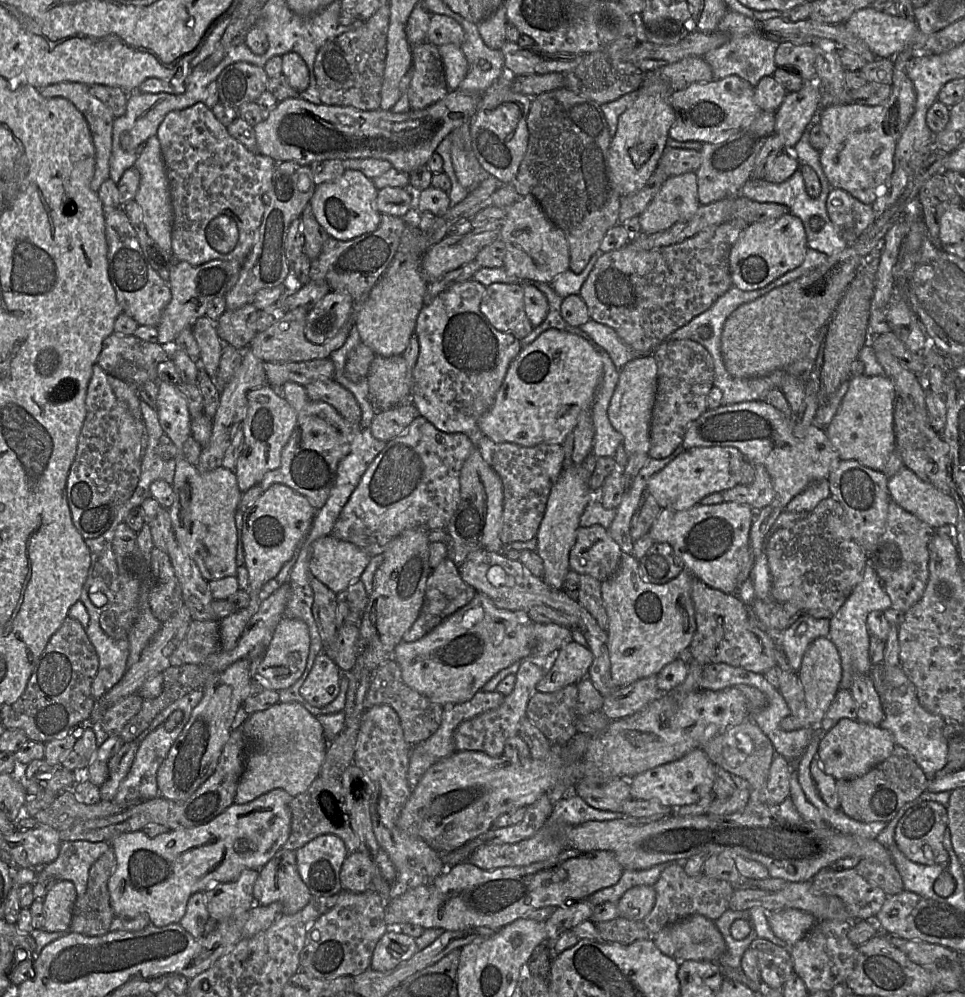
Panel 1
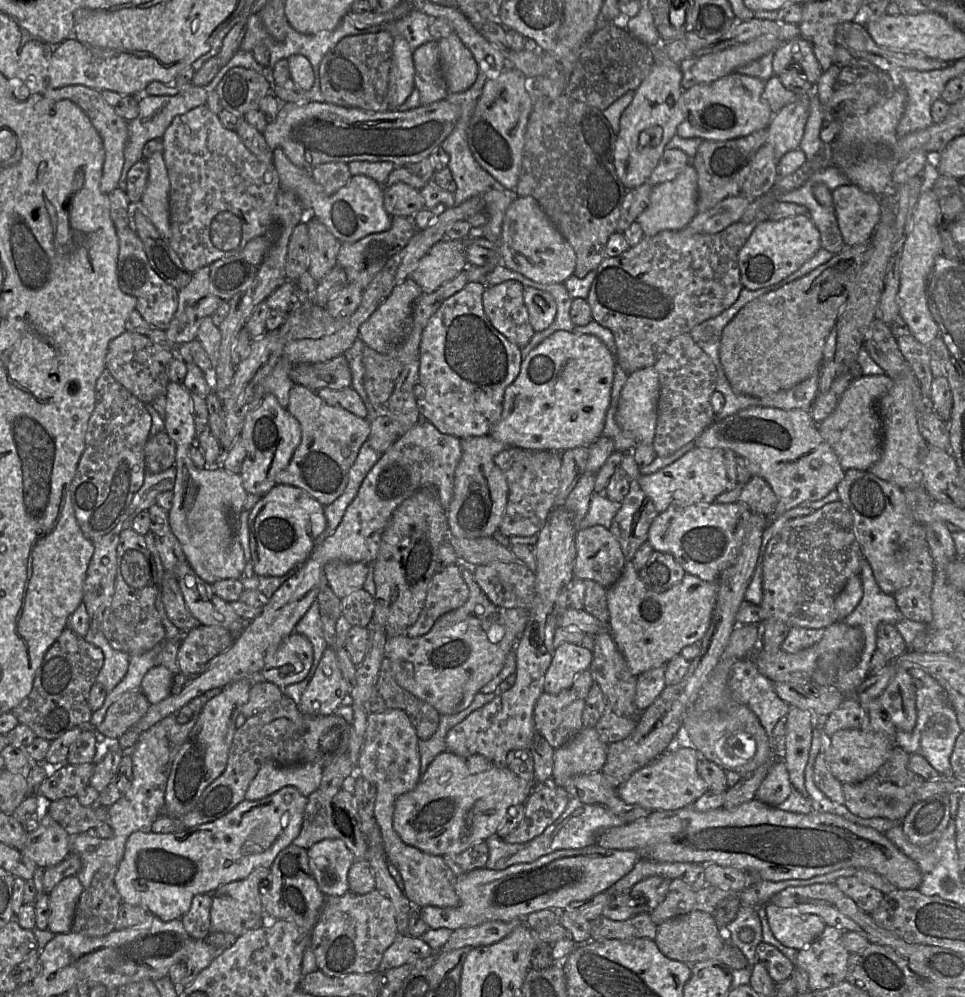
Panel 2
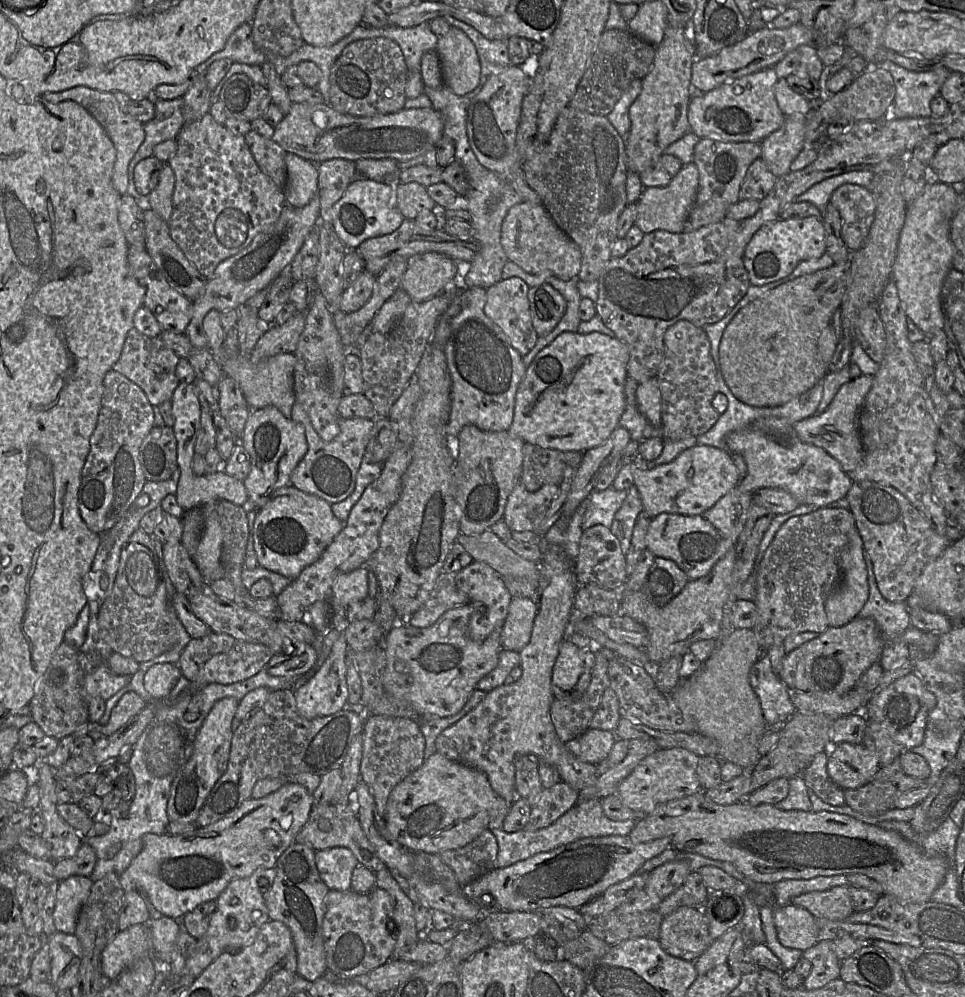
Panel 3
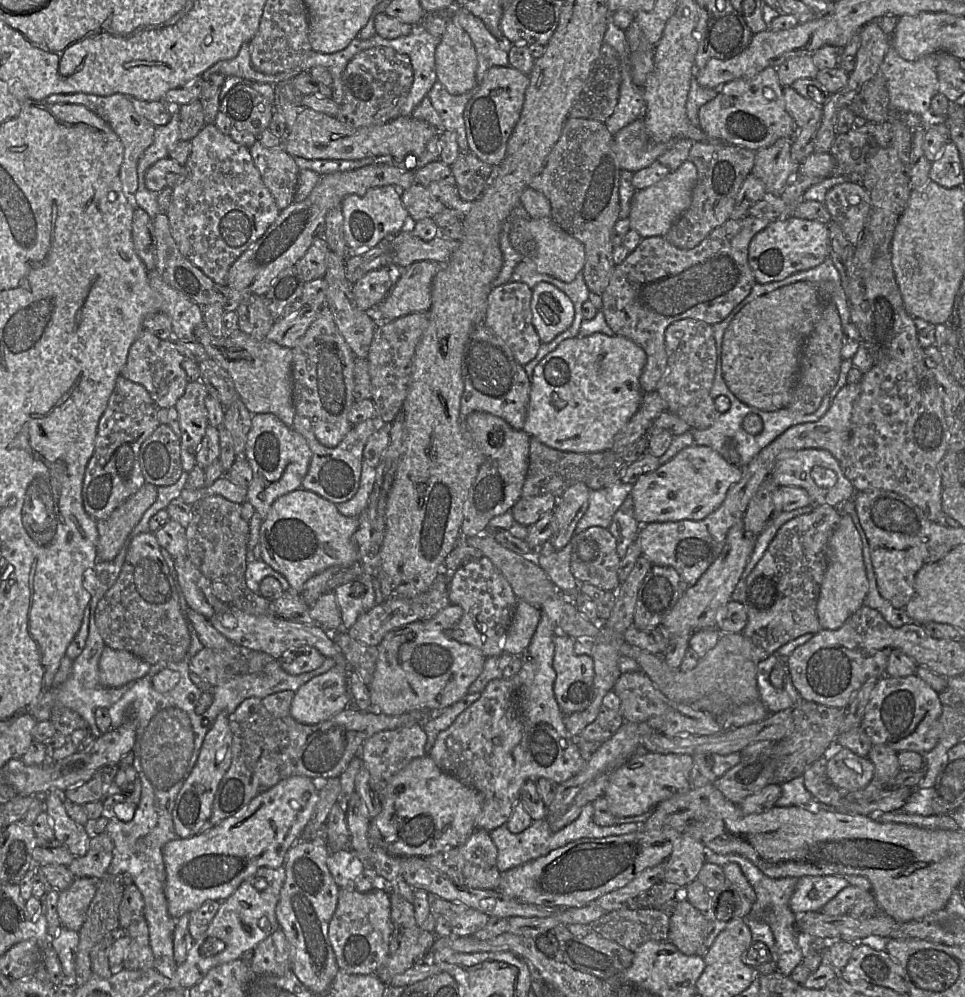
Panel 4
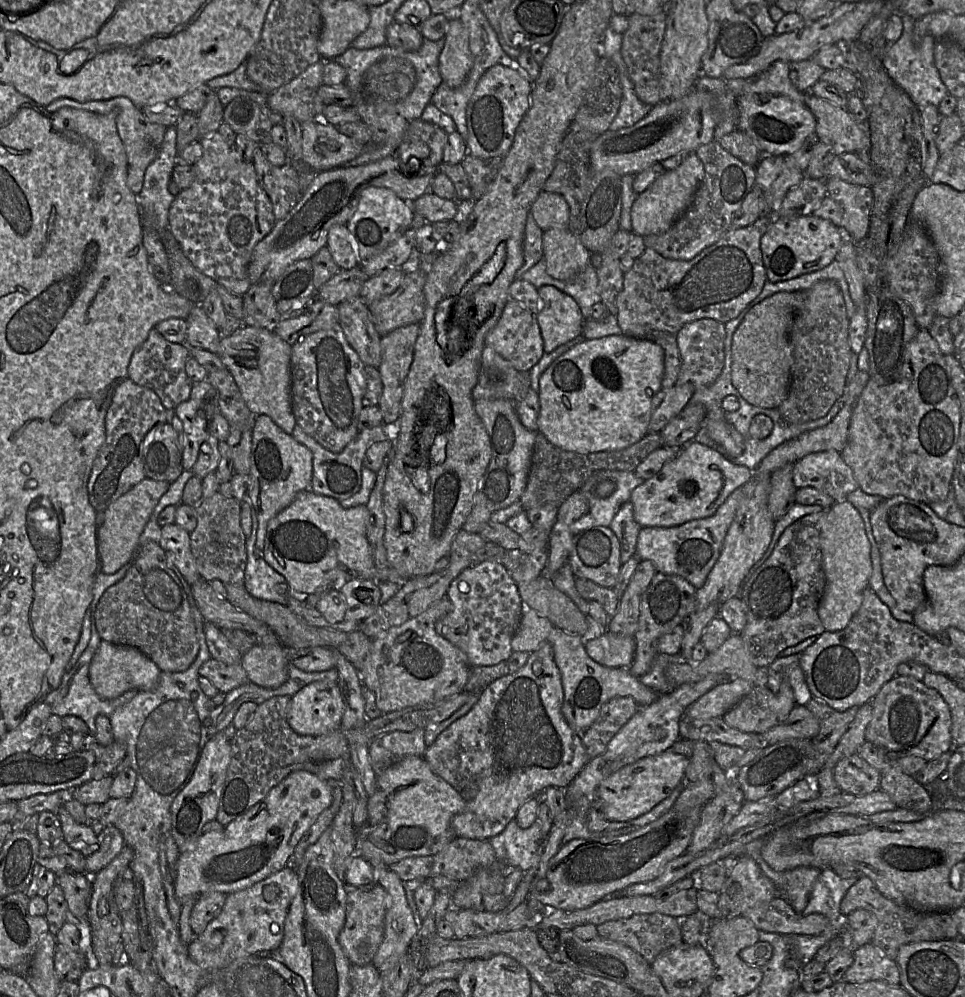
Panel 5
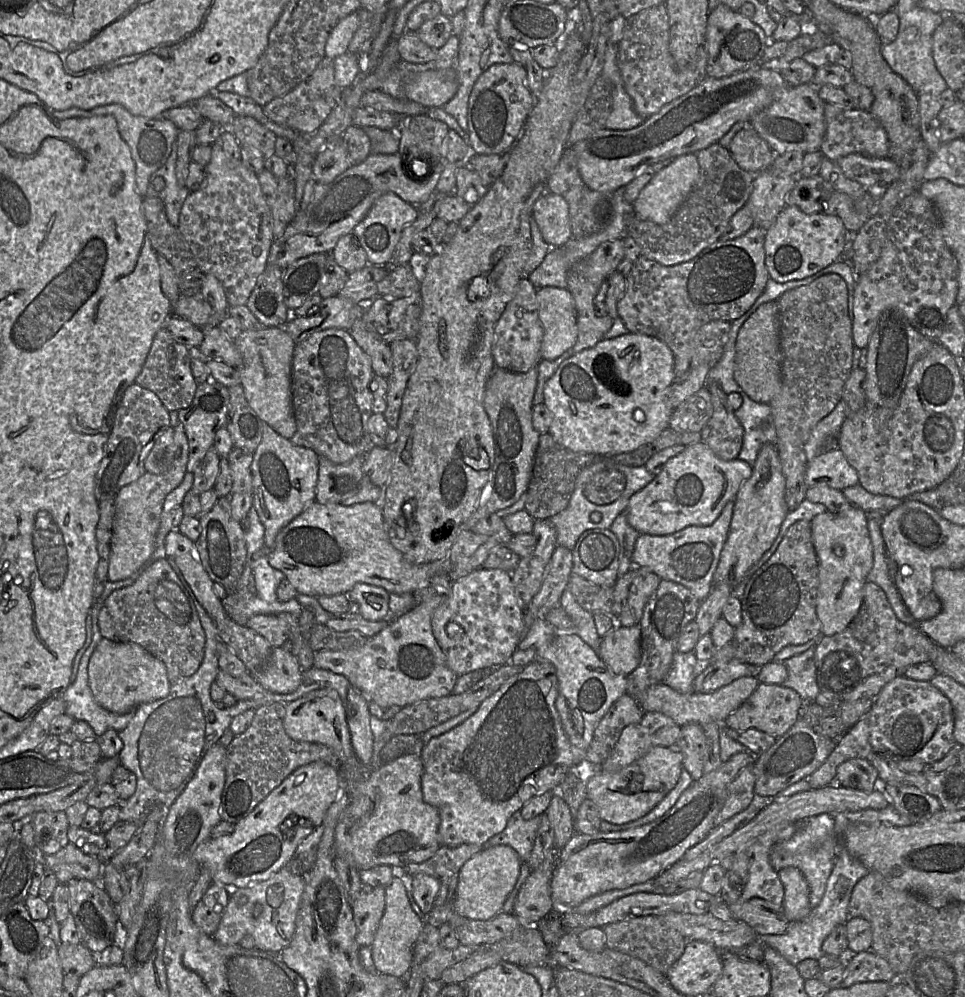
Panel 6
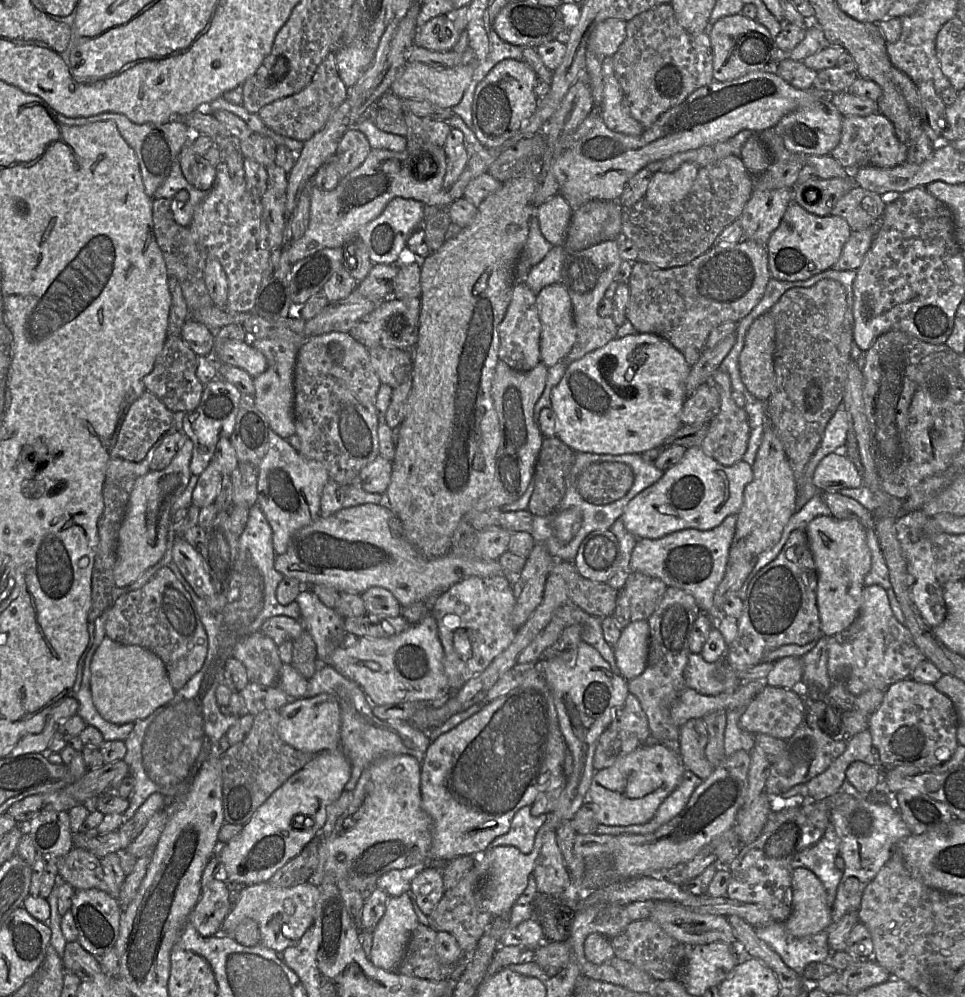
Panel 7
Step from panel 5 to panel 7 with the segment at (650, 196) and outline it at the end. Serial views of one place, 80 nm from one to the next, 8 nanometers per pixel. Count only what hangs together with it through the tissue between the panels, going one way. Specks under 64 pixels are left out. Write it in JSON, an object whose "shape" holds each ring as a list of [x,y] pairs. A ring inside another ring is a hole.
{"shape":[[[686,162],[674,172],[654,173],[644,200],[653,207],[662,207],[682,200],[696,181],[698,170],[697,165]]]}

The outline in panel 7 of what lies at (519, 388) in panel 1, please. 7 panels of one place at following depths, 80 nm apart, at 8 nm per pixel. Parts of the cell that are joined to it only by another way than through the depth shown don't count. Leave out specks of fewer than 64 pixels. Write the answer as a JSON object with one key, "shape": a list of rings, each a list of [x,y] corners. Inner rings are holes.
{"shape":[[[637,333],[623,338],[616,338],[601,348],[598,348],[581,359],[570,363],[561,381],[551,390],[551,408],[556,414],[558,425],[556,437],[575,452],[595,454],[641,454],[660,445],[666,438],[674,434],[683,424],[681,411],[687,399],[685,381],[690,373],[691,366],[686,362],[683,354],[676,349],[668,340],[655,334]]]}

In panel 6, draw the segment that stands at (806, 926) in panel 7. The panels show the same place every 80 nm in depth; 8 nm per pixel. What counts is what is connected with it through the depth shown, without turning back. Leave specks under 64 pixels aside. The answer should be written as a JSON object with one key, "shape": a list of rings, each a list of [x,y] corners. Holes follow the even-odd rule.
{"shape":[[[795,867],[779,871],[784,887],[784,914],[790,922],[801,921],[811,912],[809,902],[809,886],[803,873]]]}

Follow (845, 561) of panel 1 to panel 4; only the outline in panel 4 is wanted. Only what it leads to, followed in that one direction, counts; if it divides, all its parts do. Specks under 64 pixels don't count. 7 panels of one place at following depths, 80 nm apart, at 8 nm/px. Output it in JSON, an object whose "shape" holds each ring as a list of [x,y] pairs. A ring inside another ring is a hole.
{"shape":[[[829,505],[816,506],[812,513],[801,515],[784,524],[765,551],[762,559],[747,577],[746,599],[748,622],[743,634],[752,642],[756,658],[762,661],[791,640],[804,634],[816,634],[822,630],[817,603],[827,570],[827,546],[842,513]]]}

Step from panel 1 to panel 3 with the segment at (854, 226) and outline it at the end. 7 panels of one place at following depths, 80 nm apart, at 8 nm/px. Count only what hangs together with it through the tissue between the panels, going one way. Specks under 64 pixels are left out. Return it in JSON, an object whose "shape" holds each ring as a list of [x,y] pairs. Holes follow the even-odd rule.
{"shape":[[[846,183],[837,188],[830,197],[842,221],[842,237],[850,252],[864,244],[874,220],[876,203],[867,187]]]}

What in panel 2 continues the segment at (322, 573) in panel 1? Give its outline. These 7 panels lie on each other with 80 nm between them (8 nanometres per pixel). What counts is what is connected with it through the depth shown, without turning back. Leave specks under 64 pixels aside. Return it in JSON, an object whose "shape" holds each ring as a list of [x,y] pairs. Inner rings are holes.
{"shape":[[[332,561],[324,567],[324,573],[327,585],[339,599],[343,599],[363,588],[368,566],[364,563]]]}

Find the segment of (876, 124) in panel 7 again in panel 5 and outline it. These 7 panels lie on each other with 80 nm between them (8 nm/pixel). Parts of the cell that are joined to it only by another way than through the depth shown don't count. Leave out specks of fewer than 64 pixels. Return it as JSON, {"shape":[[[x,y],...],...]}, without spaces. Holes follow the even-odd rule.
{"shape":[[[809,92],[805,93],[805,104],[815,116],[817,137],[831,148],[834,155],[868,150],[870,146],[870,134],[865,122],[855,119],[847,109],[840,108]]]}

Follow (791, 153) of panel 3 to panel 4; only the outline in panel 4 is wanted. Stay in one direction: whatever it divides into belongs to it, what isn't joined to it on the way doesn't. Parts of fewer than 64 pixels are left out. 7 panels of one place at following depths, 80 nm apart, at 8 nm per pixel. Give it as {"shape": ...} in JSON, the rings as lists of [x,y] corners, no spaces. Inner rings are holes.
{"shape":[[[793,138],[778,139],[773,145],[756,152],[752,173],[765,185],[767,195],[778,195],[791,180],[799,174],[799,163],[791,155]]]}

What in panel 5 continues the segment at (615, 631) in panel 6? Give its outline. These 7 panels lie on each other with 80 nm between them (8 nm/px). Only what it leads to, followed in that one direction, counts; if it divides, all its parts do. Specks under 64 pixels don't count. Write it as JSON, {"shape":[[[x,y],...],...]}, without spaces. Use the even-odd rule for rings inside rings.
{"shape":[[[605,631],[598,638],[584,641],[584,647],[588,656],[603,666],[629,669],[634,660],[636,641],[634,636]]]}

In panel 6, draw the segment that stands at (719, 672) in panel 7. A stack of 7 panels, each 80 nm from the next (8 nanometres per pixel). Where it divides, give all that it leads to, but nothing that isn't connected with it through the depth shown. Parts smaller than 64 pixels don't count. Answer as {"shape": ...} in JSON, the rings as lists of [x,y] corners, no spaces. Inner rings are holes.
{"shape":[[[694,652],[673,655],[673,662],[663,683],[681,693],[693,692],[695,678],[705,668],[705,663],[700,663]]]}

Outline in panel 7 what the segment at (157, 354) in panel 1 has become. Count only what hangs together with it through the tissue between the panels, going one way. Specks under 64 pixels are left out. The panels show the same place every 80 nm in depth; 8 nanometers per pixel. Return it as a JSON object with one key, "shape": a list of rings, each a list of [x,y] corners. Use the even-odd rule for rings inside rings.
{"shape":[[[167,336],[163,349],[157,356],[153,370],[143,378],[147,391],[155,395],[172,412],[189,412],[198,407],[204,385],[196,376],[198,355],[180,336]]]}

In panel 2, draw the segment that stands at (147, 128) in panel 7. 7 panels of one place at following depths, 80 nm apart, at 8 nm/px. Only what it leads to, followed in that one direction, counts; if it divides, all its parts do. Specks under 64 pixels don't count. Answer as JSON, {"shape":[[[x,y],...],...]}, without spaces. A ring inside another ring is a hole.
{"shape":[[[69,85],[61,88],[49,89],[41,94],[51,100],[69,99],[87,114],[93,126],[101,136],[105,149],[100,189],[106,194],[116,189],[124,165],[124,149],[128,140],[128,121],[116,114],[113,107],[103,99],[100,91],[84,85]]]}

